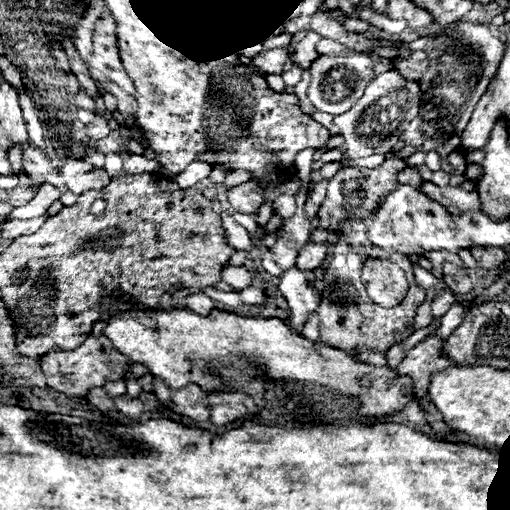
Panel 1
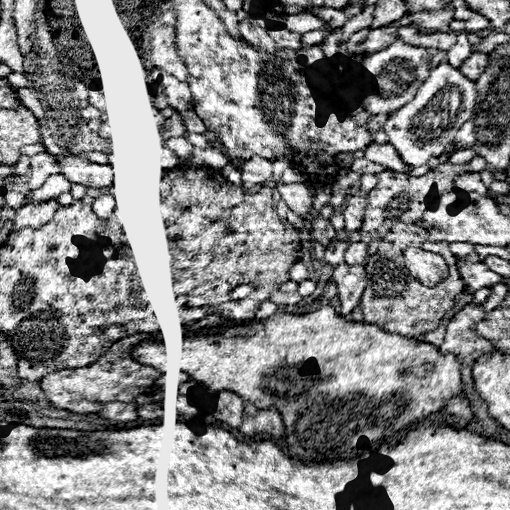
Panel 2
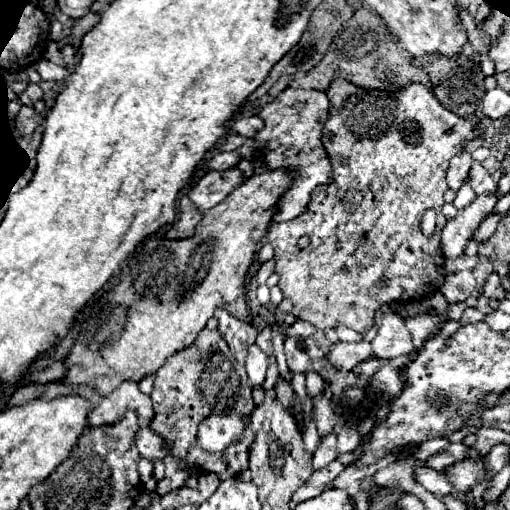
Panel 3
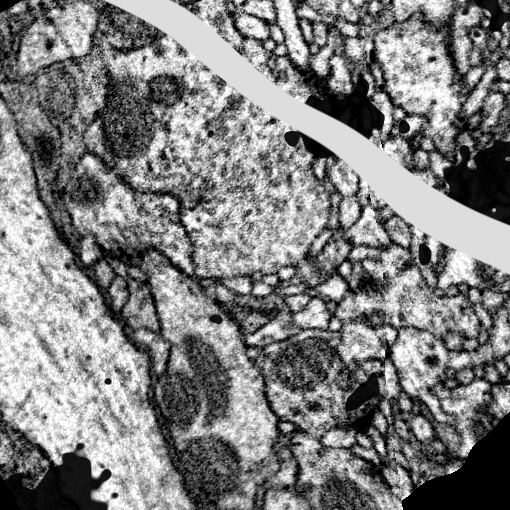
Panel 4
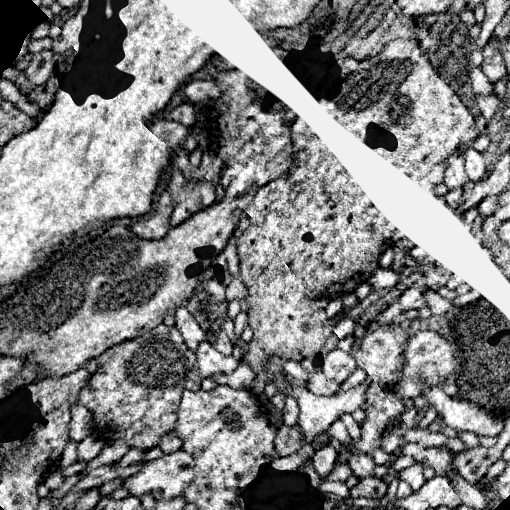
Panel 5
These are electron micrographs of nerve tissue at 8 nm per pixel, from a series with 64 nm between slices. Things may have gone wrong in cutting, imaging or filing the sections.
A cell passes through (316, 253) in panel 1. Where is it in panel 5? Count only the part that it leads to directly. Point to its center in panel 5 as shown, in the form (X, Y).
(210, 361)

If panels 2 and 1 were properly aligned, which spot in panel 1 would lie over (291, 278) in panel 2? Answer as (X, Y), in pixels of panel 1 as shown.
(231, 278)

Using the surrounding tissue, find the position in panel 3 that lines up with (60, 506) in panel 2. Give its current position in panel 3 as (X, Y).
(191, 46)

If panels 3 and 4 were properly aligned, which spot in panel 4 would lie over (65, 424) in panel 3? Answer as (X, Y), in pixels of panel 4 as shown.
(287, 504)

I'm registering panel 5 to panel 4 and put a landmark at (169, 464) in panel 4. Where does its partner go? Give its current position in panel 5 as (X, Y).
(57, 254)

